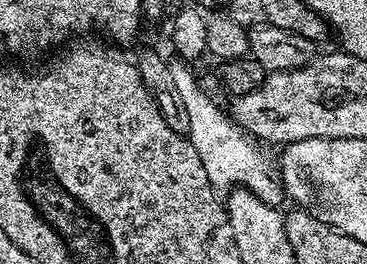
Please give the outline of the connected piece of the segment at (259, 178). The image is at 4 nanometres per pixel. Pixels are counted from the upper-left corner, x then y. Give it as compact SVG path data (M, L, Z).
M173 53L166 60L176 88L184 98L185 111L189 115L188 138L197 149L210 183L217 189L245 187L265 203L280 204L285 192L280 178L273 175L271 161L266 153L258 149L259 145L235 123L224 108L222 110L217 105L214 96L201 89L196 72L193 73L193 67L184 58Z

